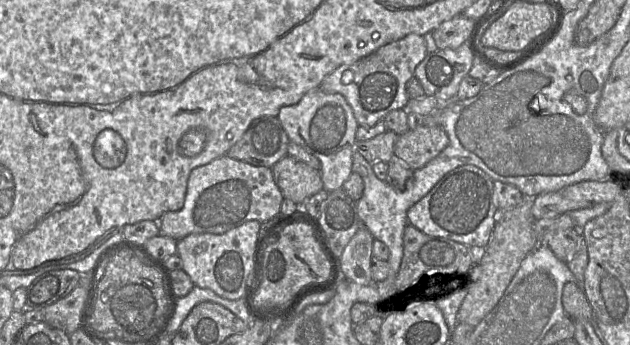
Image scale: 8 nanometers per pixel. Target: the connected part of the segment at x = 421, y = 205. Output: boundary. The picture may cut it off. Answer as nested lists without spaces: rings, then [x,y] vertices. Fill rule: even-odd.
[[[462,165],[447,173],[422,199],[409,208],[408,224],[425,234],[444,237],[468,247],[486,247],[497,219],[494,181],[474,165]]]

